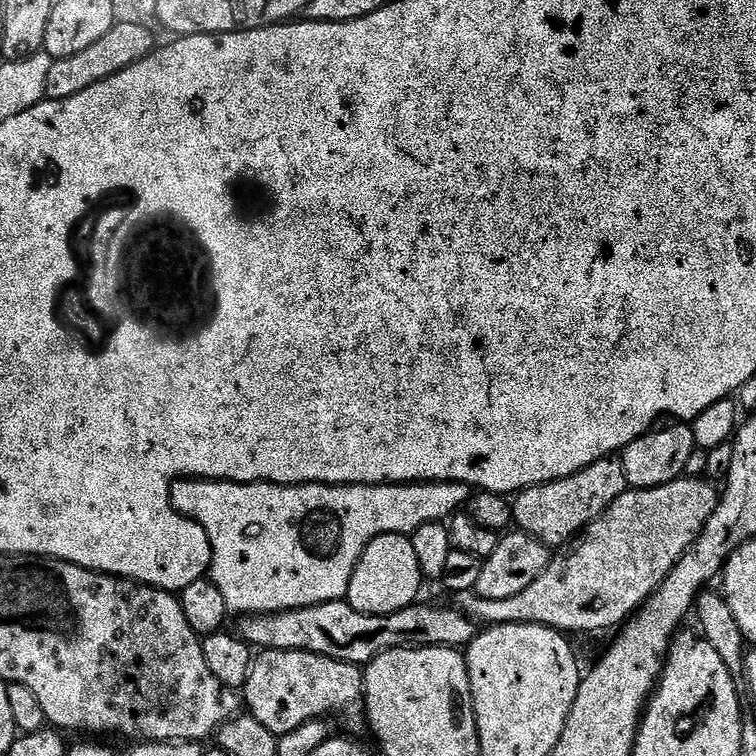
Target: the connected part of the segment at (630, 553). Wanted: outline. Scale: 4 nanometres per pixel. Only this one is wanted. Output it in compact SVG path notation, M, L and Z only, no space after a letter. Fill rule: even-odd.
M681 478L670 482L666 486L657 488L637 488L623 492L617 500L612 503L608 509L597 520L592 521L579 536L573 536L566 544L561 544L555 549L552 561L526 586L526 590L512 595L510 598L482 598L476 595L475 591L457 592L454 596L454 607L456 611L464 616L469 616L480 626L495 626L498 624L541 624L547 628L555 628L557 632L573 634L572 632L604 632L607 628L619 629L637 610L643 608L644 603L658 590L658 586L674 570L674 566L686 554L686 550L699 538L700 532L706 526L710 514L714 514L716 502L718 499L718 488L715 483L709 482L704 478Z

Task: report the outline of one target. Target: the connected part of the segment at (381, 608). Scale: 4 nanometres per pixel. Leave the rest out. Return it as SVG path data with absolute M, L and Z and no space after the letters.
M399 532L382 534L371 540L366 550L362 550L358 566L350 578L346 603L358 614L389 616L417 603L420 584L422 577L411 539Z

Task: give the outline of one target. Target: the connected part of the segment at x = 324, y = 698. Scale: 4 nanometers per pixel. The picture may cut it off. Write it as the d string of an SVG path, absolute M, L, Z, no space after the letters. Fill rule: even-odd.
M261 651L253 659L248 680L242 689L242 700L248 703L250 715L277 738L306 722L336 716L339 712L352 716L356 724L363 725L366 720L362 711L364 674L361 665L313 652Z

